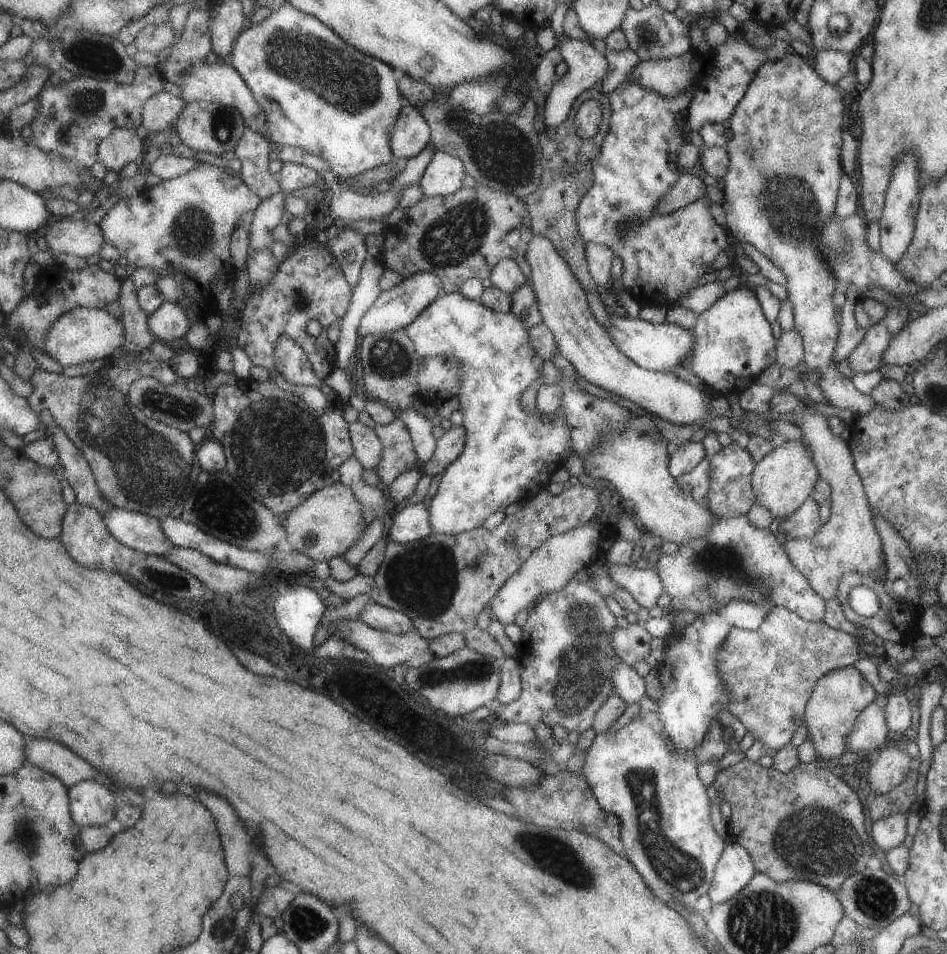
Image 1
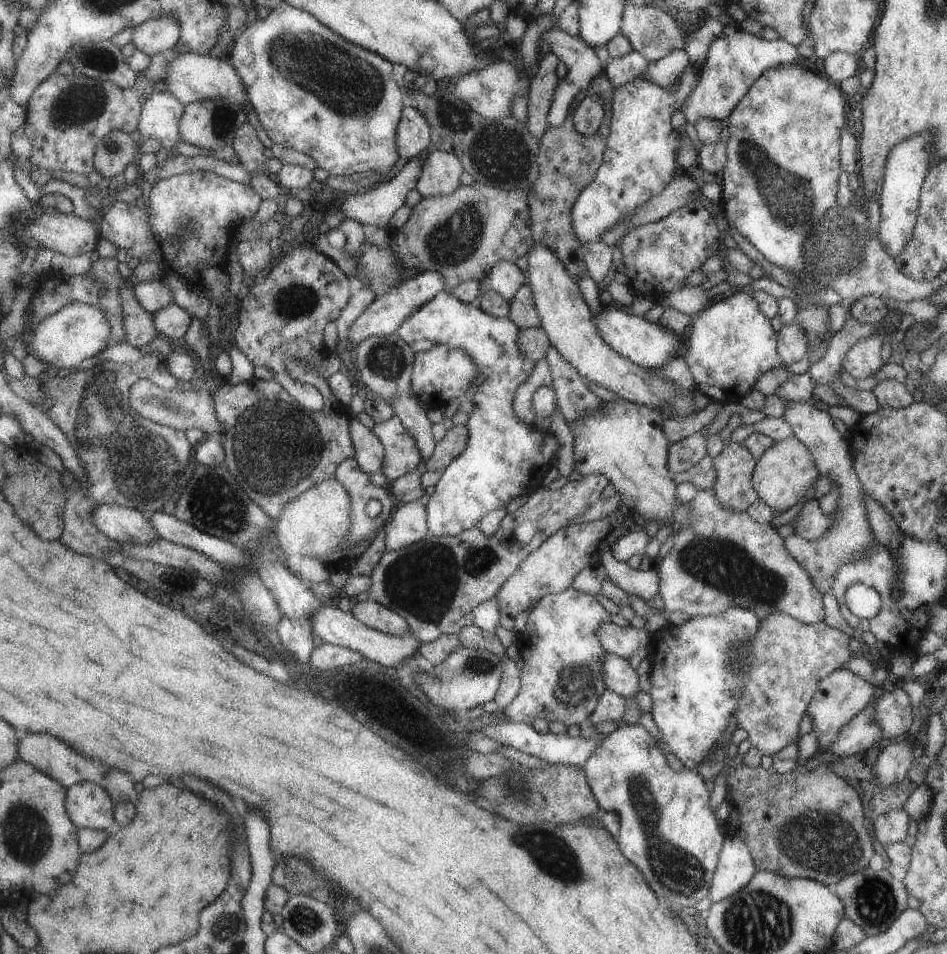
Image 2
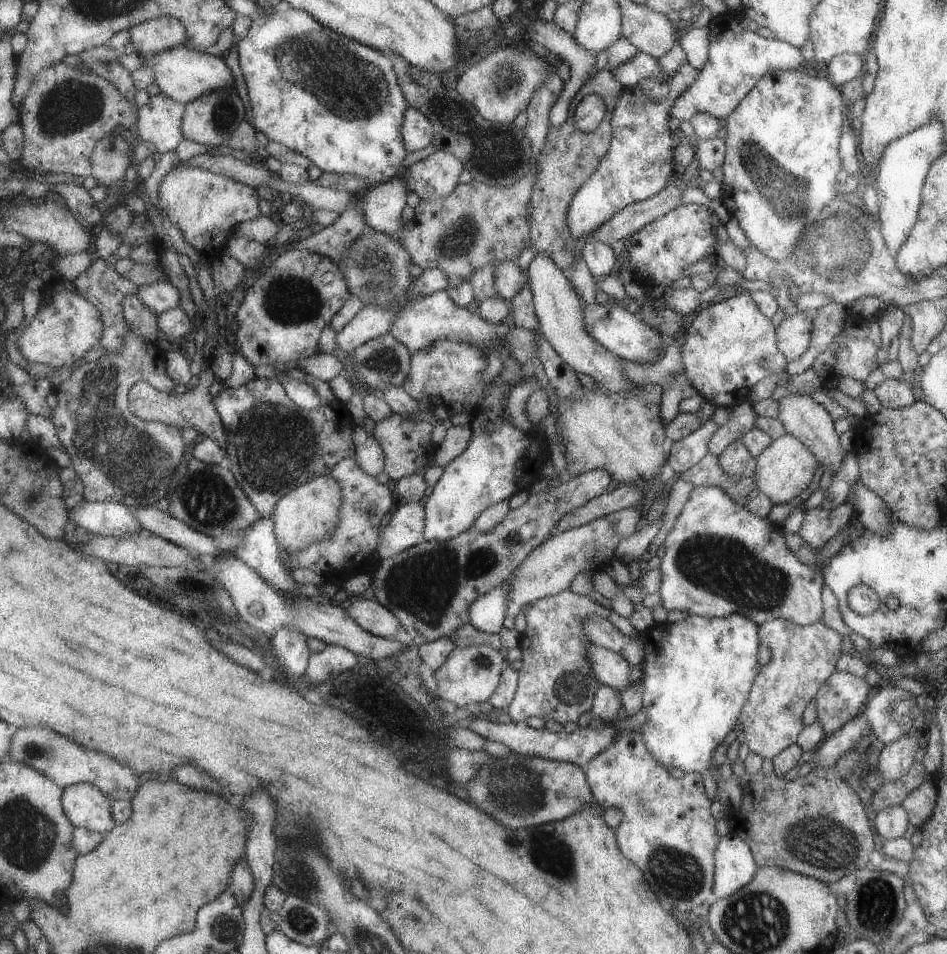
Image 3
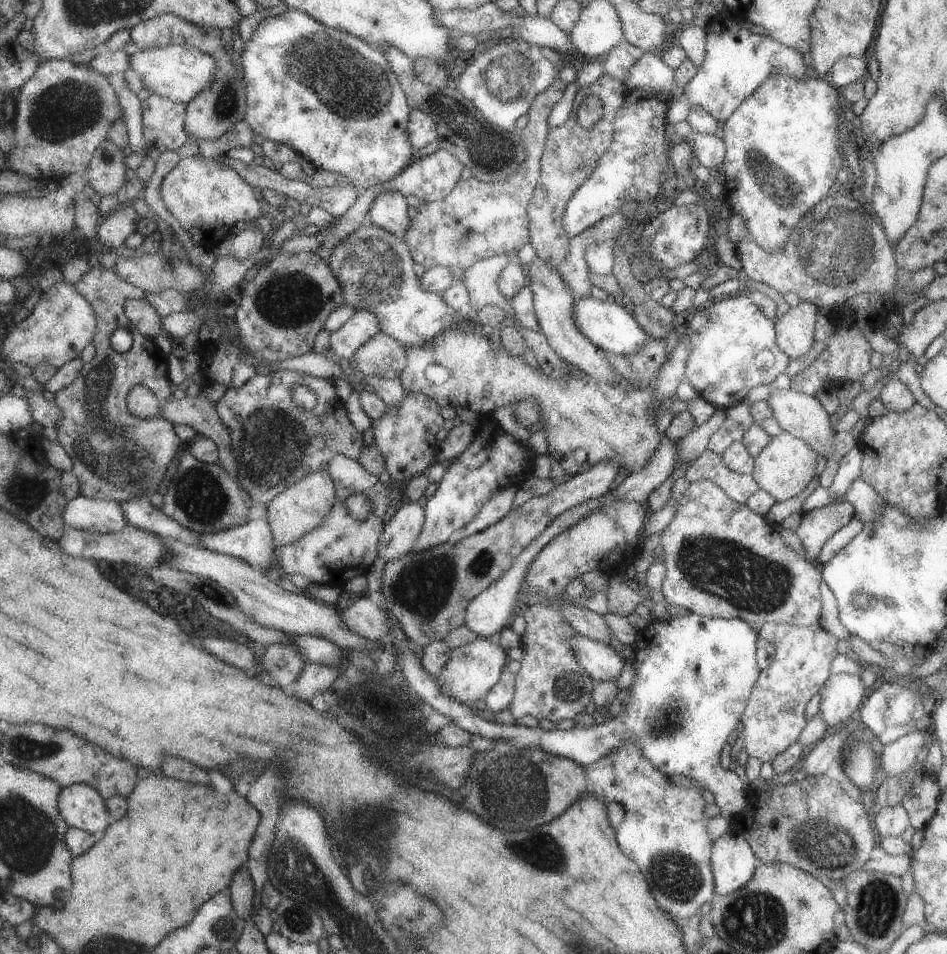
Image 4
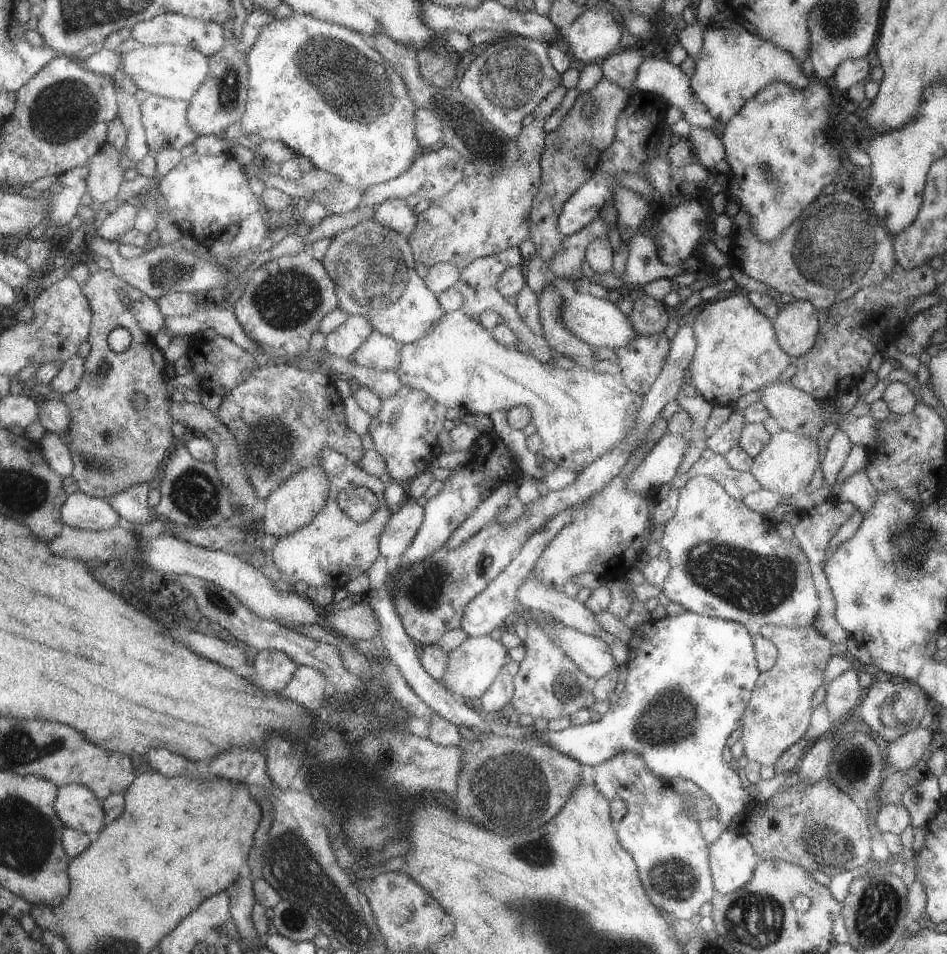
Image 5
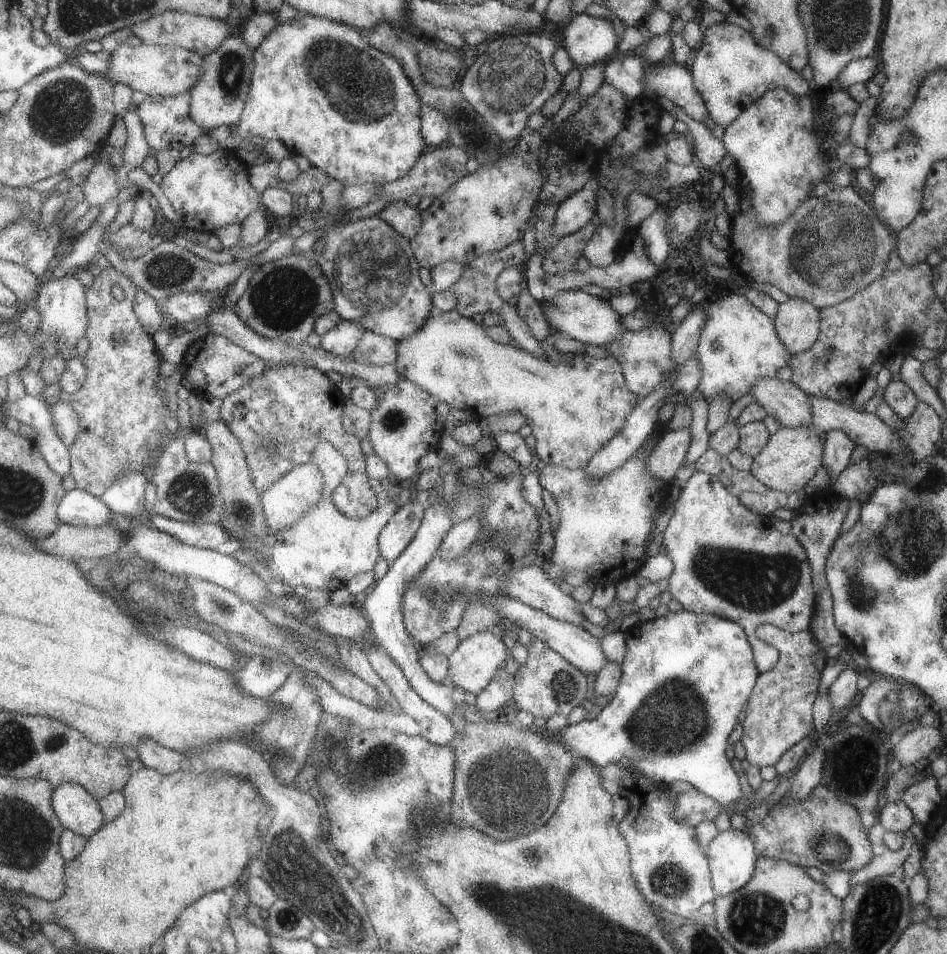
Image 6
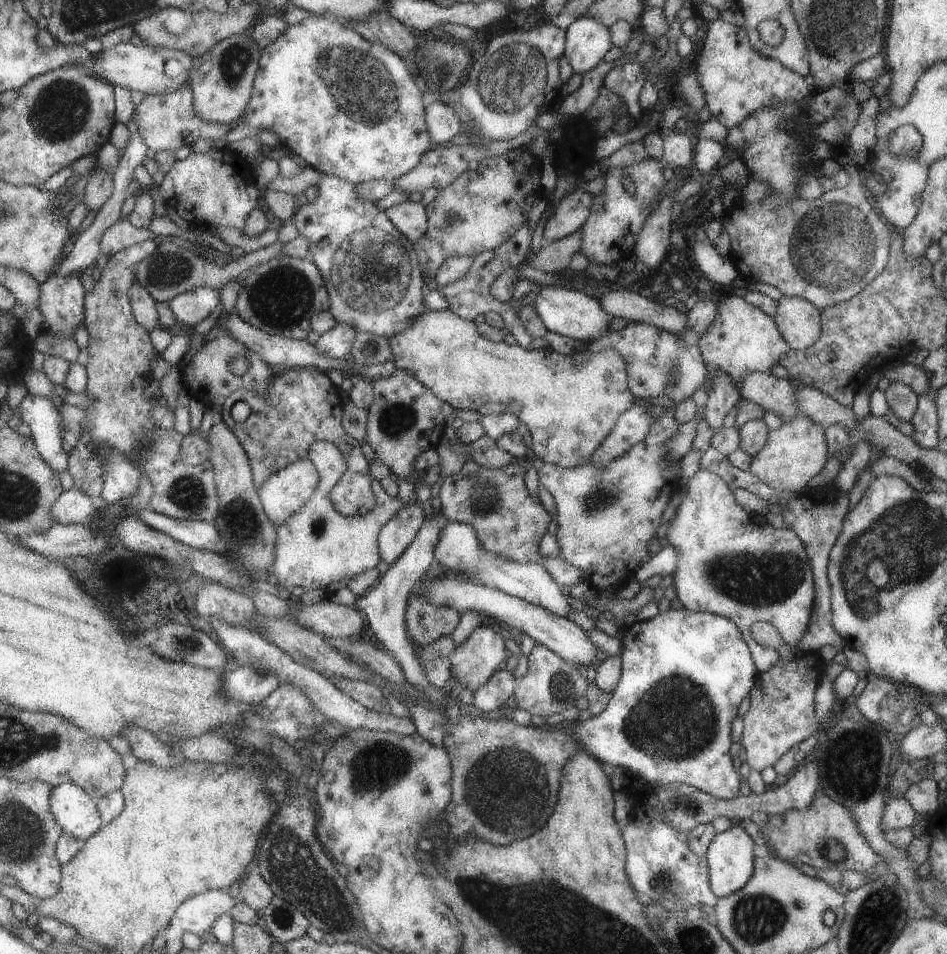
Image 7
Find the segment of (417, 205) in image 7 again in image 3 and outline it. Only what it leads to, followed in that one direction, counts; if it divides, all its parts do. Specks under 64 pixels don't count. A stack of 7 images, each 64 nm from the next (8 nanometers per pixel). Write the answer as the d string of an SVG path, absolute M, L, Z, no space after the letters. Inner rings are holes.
M405 170L400 177L369 188L363 195L365 216L362 222L376 231L391 233L405 226L403 210L408 205L409 188L405 184Z

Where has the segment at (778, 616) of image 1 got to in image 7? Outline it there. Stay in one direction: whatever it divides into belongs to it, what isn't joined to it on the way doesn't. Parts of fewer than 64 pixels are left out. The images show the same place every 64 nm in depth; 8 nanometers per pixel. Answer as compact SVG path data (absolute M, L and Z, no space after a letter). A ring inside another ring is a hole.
M758 621L749 626L753 642L779 652L777 663L766 672L757 673L756 682L749 694L749 710L742 717L743 733L739 740L745 751L745 763L749 769L764 770L772 765L789 748L808 738L819 725L815 716L814 693L825 663L815 651L799 650L785 644L769 624Z

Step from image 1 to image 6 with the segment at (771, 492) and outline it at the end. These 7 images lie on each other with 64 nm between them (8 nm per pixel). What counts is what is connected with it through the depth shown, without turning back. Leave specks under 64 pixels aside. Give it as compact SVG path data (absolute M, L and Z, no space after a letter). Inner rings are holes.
M811 425L780 427L769 436L761 452L752 458L748 472L765 488L786 494L800 491L822 466L821 431Z

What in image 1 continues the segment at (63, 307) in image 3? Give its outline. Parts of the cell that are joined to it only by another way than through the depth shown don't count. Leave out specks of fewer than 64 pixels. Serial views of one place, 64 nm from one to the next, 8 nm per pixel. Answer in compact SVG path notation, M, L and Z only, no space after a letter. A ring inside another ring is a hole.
M81 306L65 312L47 332L43 342L43 353L51 356L63 368L93 360L110 360L125 345L125 326L105 309Z

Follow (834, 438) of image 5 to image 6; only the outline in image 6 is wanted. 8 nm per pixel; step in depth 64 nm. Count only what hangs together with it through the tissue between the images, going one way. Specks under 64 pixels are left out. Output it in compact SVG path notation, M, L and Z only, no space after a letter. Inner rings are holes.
M841 430L826 432L821 465L827 470L829 478L835 479L835 476L845 469L855 446Z

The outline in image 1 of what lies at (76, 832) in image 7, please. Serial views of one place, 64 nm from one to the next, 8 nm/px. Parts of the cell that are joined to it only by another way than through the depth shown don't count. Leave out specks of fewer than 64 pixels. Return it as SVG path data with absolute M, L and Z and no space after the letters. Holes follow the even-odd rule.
M95 780L81 781L70 788L73 820L82 827L105 826L116 818L120 798Z

